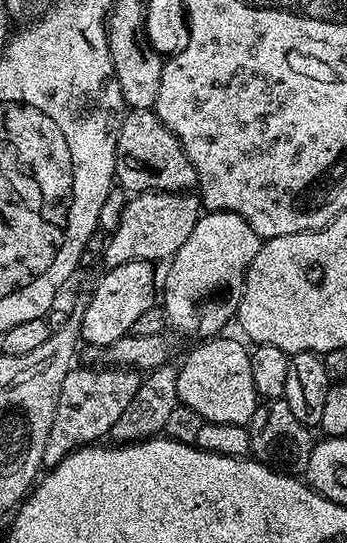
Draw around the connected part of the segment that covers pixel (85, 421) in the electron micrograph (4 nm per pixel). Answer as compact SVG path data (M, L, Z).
M71 368L60 387L52 432L48 432L48 444L44 444L43 467L55 466L81 446L101 443L109 435L112 424L124 413L124 408L128 408L132 396L136 396L136 388L140 388L143 380L143 375L134 368L78 369Z

